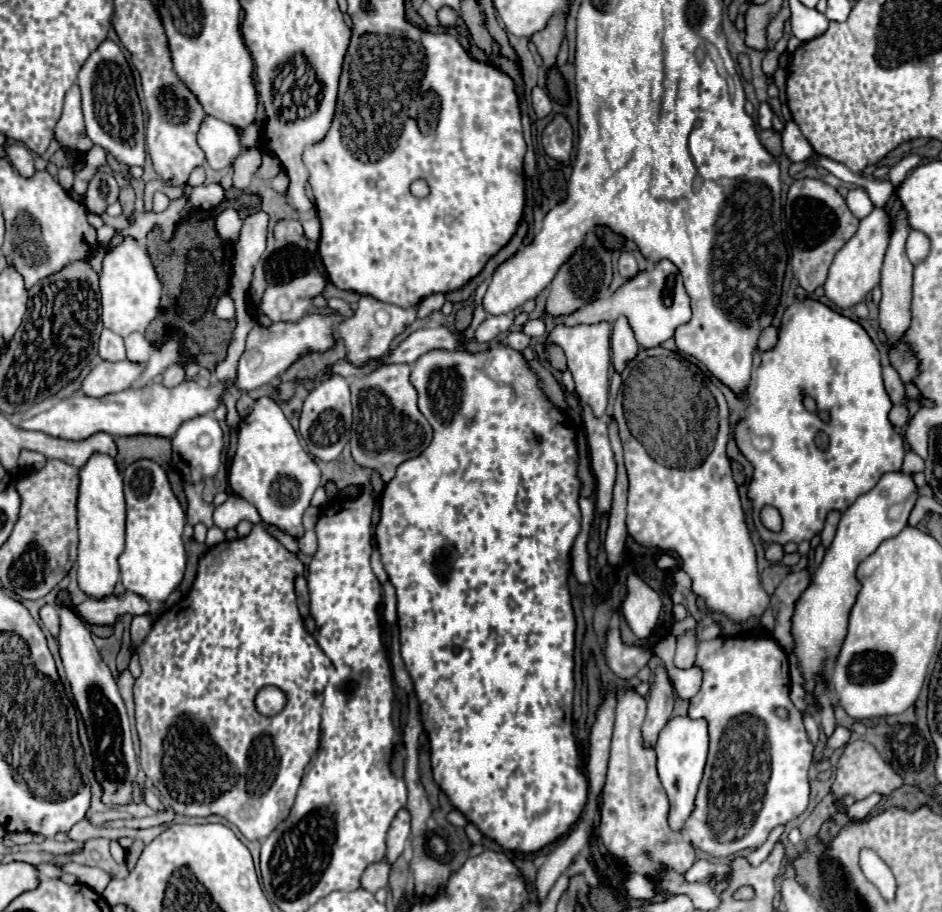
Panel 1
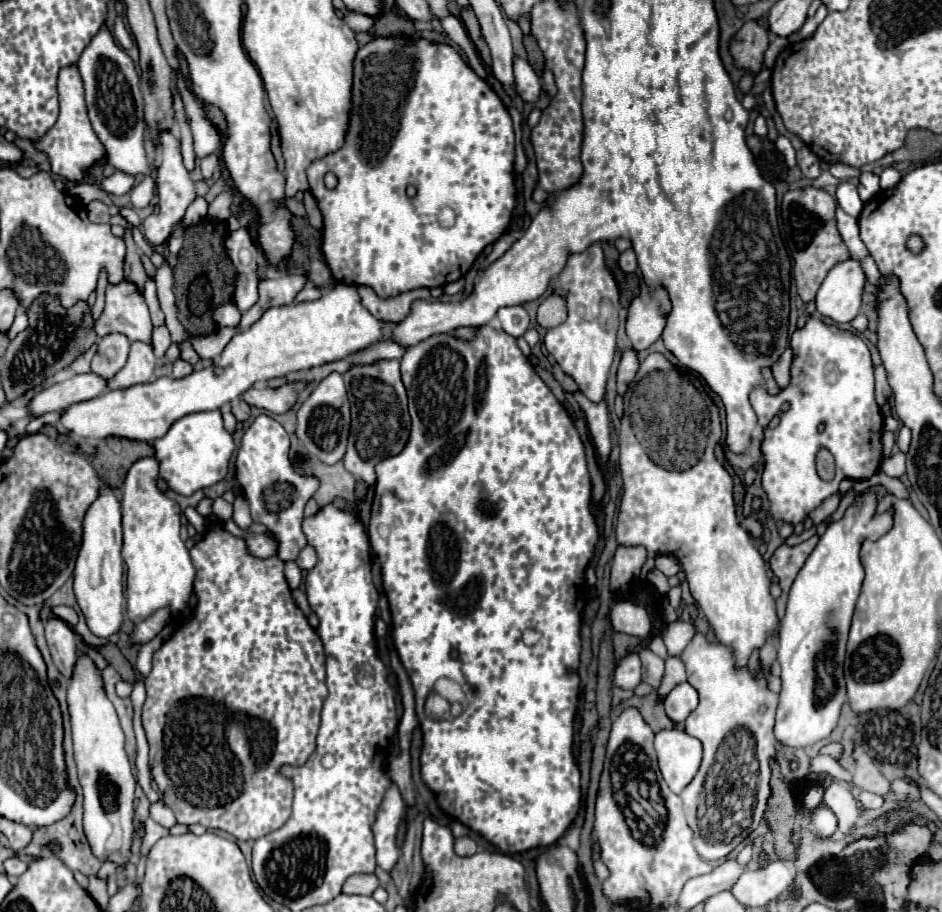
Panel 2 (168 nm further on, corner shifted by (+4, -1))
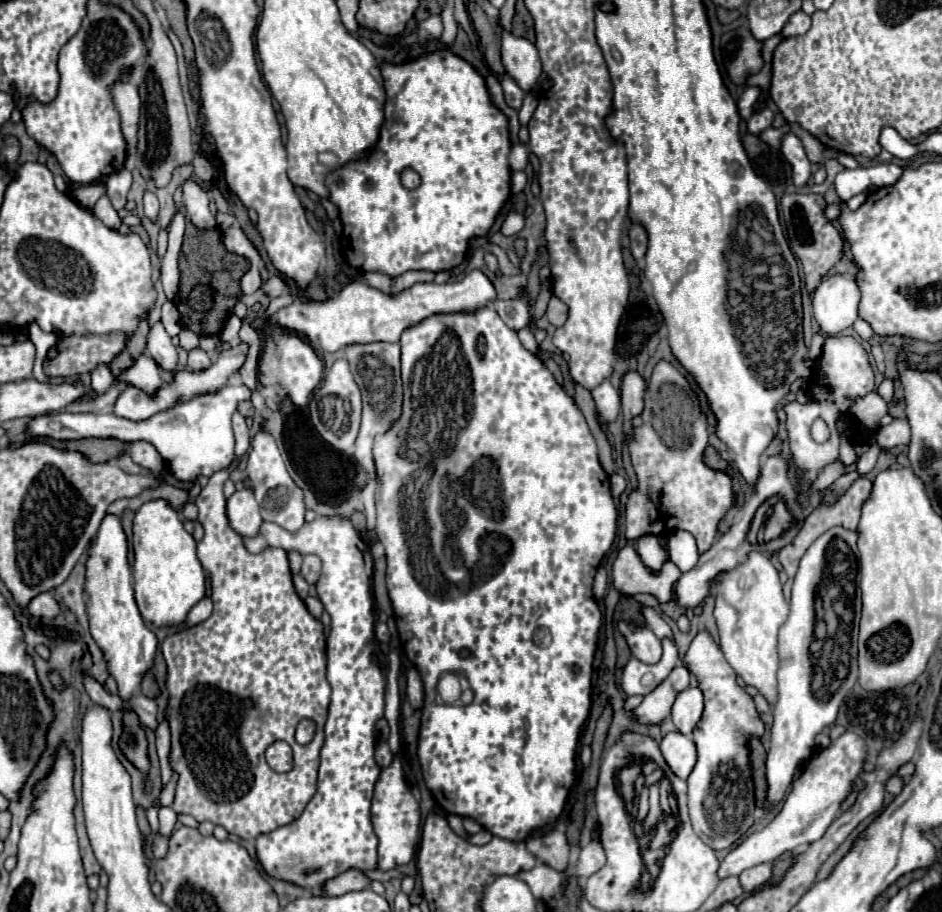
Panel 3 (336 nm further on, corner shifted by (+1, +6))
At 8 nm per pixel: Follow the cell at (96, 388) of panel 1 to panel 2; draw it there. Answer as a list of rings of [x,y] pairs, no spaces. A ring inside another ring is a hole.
[[[94,372],[78,374],[60,384],[40,390],[26,406],[28,406],[30,416],[36,418],[36,416],[44,416],[46,412],[64,410],[72,404],[92,400],[92,398],[100,396],[104,390],[106,390],[106,382],[100,376],[96,376]]]

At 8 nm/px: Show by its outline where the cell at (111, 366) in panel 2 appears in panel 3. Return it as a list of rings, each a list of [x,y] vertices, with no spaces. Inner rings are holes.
[[[101,363],[101,365],[97,365],[97,369],[93,369],[93,373],[91,373],[91,389],[101,395],[101,393],[105,393],[105,391],[109,389],[109,385],[111,385],[113,379],[115,379],[115,377],[113,377],[113,373],[111,373],[111,367],[109,367],[107,363]]]

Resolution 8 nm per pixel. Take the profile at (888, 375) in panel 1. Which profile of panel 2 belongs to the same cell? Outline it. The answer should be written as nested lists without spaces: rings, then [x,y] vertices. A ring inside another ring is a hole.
[[[880,364],[880,366],[876,366],[874,370],[876,370],[876,402],[882,406],[882,404],[888,400],[888,396],[892,394],[892,390],[890,390],[890,384],[888,384],[888,380],[886,380],[886,370],[884,370],[884,366]]]

